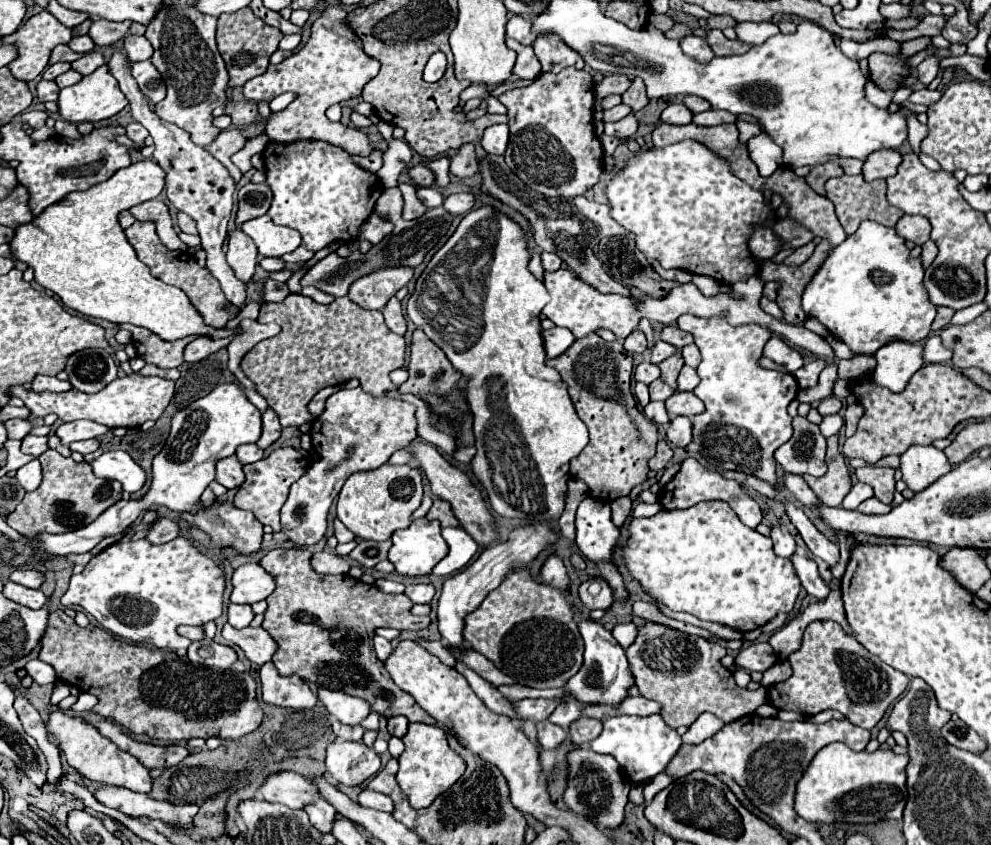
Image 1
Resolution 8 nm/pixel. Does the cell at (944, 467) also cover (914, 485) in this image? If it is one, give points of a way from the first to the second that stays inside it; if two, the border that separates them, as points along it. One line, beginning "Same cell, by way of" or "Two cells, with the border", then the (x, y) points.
Same cell, by way of (929, 475)

